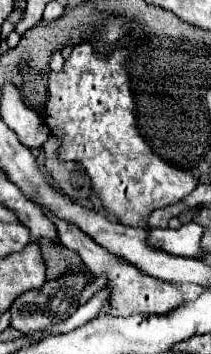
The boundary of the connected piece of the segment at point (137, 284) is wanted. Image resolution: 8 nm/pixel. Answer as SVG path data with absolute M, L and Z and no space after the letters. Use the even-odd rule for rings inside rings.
M40 205L40 209L48 215L48 219L54 223L56 227L56 233L58 233L58 243L76 251L82 261L86 263L86 267L90 267L90 271L94 275L102 275L106 273L108 275L108 285L112 287L112 303L110 303L110 311L114 315L122 315L122 317L128 317L130 313L156 313L156 315L164 315L168 311L172 311L174 307L182 305L184 299L182 299L182 293L176 289L176 285L172 283L164 283L164 281L158 281L150 275L144 275L138 267L126 263L124 259L108 253L104 247L100 247L98 243L94 243L94 239L90 239L80 227L76 227L74 223L70 221L64 221L60 219L56 213L52 213L48 207ZM144 275L144 277L142 277ZM144 279L144 281L142 281Z

